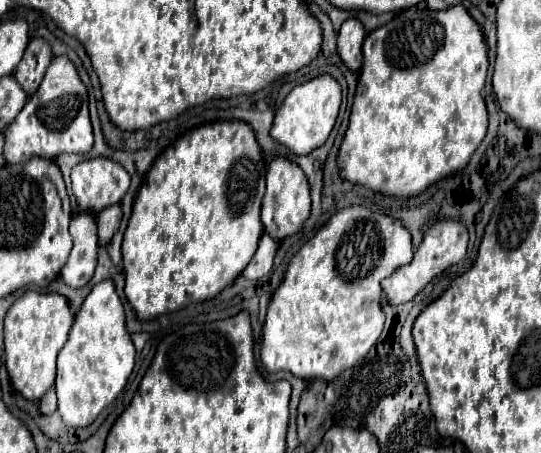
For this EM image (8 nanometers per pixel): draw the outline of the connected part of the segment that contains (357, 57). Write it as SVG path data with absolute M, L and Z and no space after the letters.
M347 19L337 35L337 53L341 57L341 61L347 65L347 69L351 71L359 71L361 63L363 63L363 53L361 53L361 45L365 39L365 29L361 25L361 21L357 19Z

